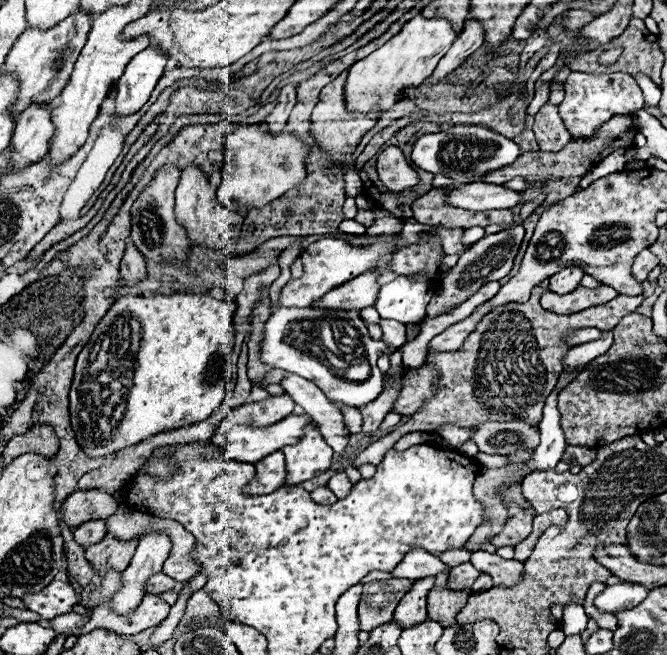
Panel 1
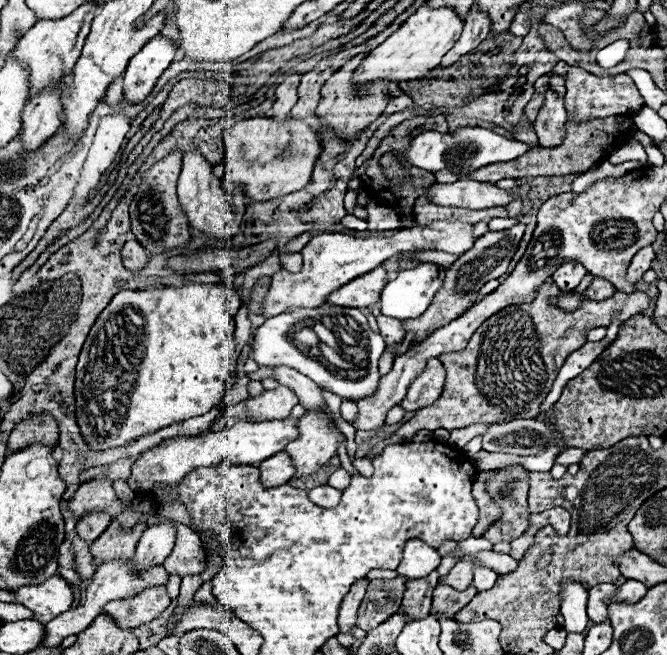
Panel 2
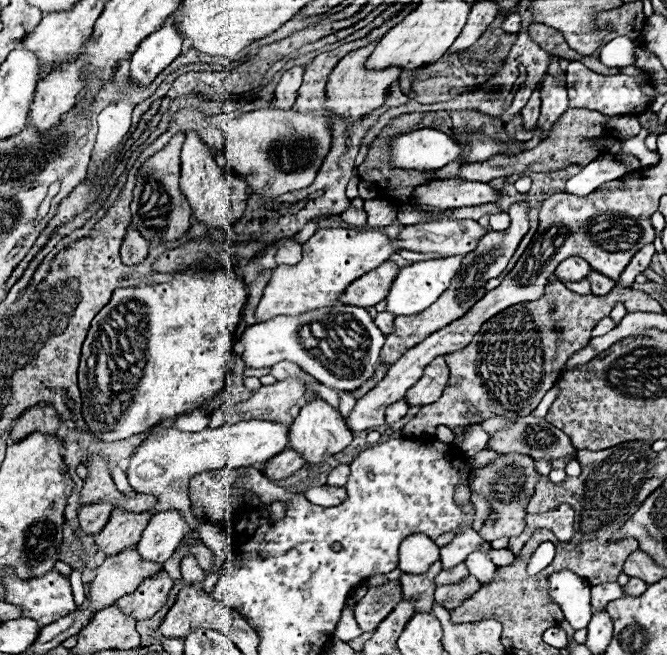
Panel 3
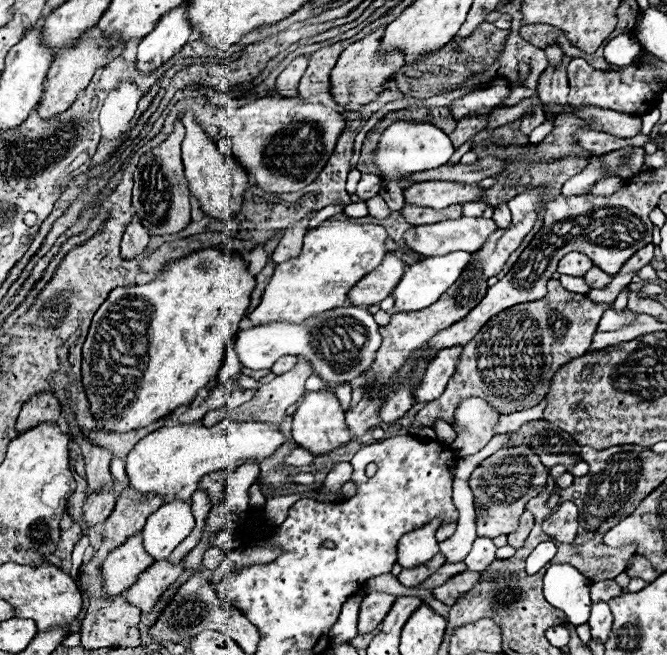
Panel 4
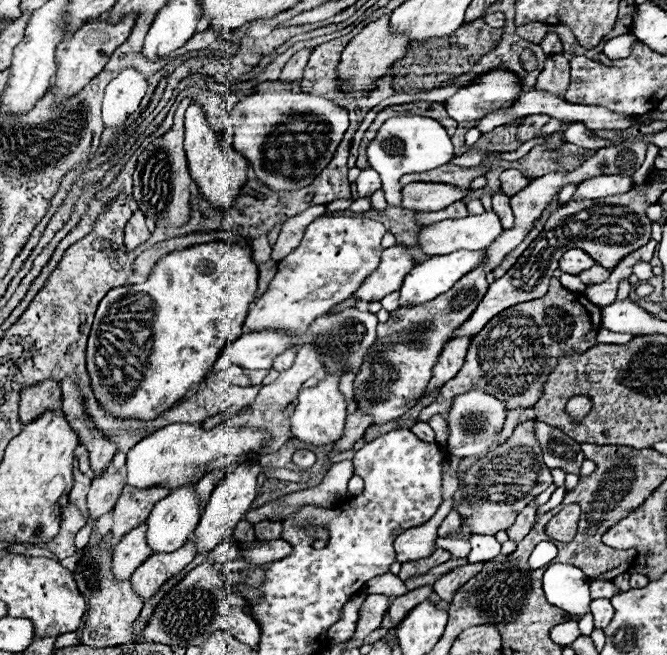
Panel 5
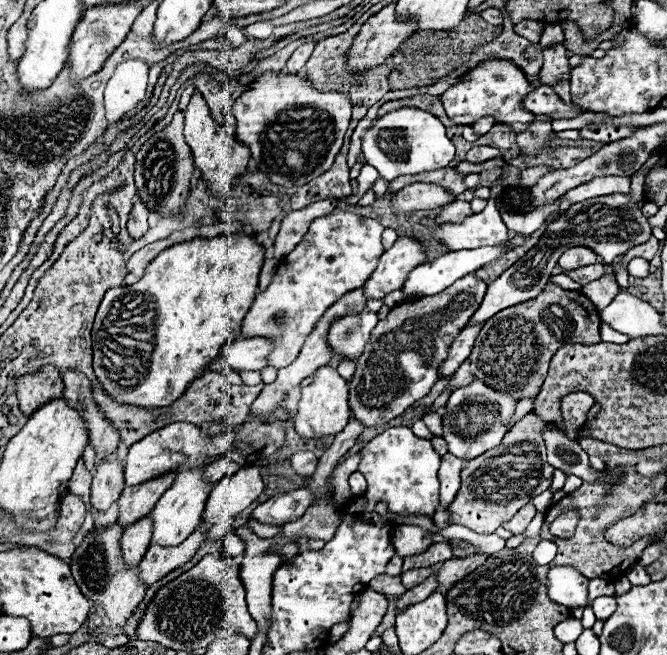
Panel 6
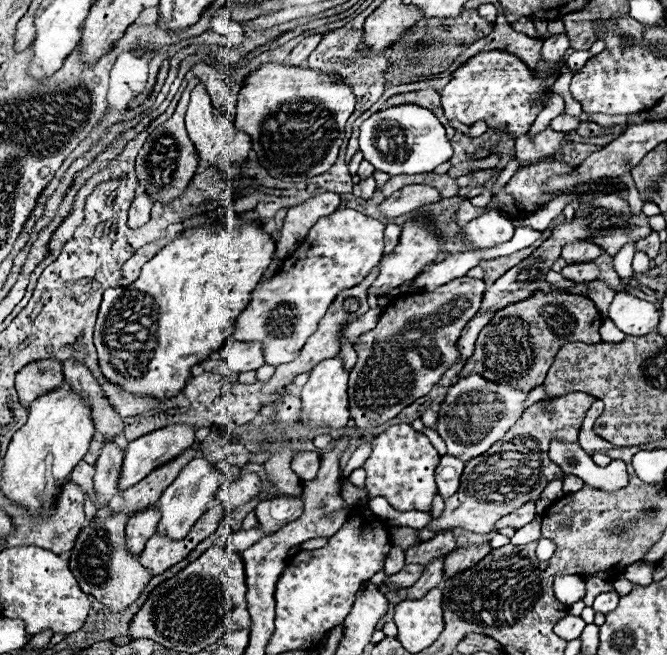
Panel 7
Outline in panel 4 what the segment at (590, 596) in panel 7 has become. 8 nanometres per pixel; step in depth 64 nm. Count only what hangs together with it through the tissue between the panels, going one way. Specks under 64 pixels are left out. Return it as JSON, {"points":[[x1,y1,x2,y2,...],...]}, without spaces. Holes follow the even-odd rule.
{"points":[[604,580,604,582,594,582,592,586,592,602,608,602,614,596,622,594,622,588,614,580]]}

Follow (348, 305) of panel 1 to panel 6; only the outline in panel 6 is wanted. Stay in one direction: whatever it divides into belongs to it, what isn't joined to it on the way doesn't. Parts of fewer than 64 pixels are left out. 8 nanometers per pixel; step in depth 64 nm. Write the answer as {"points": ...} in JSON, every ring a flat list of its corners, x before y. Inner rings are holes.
{"points":[[402,236,394,242,392,248,388,248,374,274,364,284,364,296,366,300,378,298,382,300,392,290,400,290,406,276,416,268,416,264,426,262,426,248,408,236]]}

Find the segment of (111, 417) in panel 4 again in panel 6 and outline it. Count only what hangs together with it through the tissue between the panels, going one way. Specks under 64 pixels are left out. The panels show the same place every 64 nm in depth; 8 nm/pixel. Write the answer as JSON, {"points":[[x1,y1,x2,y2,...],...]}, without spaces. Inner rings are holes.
{"points":[[232,232,232,234,224,234,218,238,194,238,190,242,184,244,176,244,168,250,164,250,162,254,158,254,150,266,146,268,146,274,140,278,140,282,132,284,132,286,120,286,120,288,112,288,106,292,98,314,96,314,96,322,92,328,92,368,96,374,98,384,102,386,102,390,116,402,116,404,128,404,128,406,138,406,138,408,164,408,168,404,172,404,174,400,178,400,178,396,184,394,184,390,188,388,188,384,196,378,200,378,206,370,206,366,218,358,218,354,222,352,222,348,236,340,240,336,240,326,242,320,246,316,246,312,250,310,254,296,256,296,256,288,258,288,258,274,264,262,264,250,262,246,256,242,254,234,244,234,244,232]]}

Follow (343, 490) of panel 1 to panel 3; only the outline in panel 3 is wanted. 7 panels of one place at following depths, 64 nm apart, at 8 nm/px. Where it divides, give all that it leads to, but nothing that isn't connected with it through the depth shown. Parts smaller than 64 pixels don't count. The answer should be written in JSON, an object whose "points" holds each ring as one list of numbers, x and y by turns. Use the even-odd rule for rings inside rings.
{"points":[[340,464,336,466,330,476,328,476,328,486,338,486,342,488,346,482,348,482,348,476,350,476,350,466,348,464]]}

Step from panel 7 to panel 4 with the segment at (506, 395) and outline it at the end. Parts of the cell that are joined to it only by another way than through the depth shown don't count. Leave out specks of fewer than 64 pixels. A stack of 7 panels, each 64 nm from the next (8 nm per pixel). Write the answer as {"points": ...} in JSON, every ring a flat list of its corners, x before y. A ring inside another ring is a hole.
{"points":[[466,398,456,410,456,440,450,444,452,452,458,458,480,452,494,436,492,428,498,422,498,416,500,414,494,412,494,408,490,408,484,400]]}

